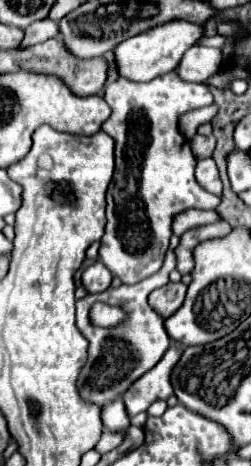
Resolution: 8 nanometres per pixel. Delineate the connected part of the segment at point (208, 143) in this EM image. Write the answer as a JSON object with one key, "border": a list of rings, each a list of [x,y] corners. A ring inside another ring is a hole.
{"border":[[[194,136],[192,138],[192,152],[196,158],[210,158],[216,148],[214,136]]]}

